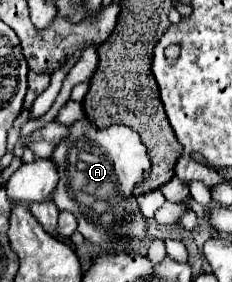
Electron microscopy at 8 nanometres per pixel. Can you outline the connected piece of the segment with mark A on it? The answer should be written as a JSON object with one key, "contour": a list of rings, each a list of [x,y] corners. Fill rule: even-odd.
{"contour":[[[86,119],[76,121],[74,129],[52,153],[58,161],[60,183],[54,191],[54,203],[60,211],[70,211],[78,219],[78,231],[102,253],[130,251],[126,239],[148,239],[146,217],[140,213],[134,187],[138,187],[152,169],[152,161],[140,135],[126,125],[94,129]]]}

